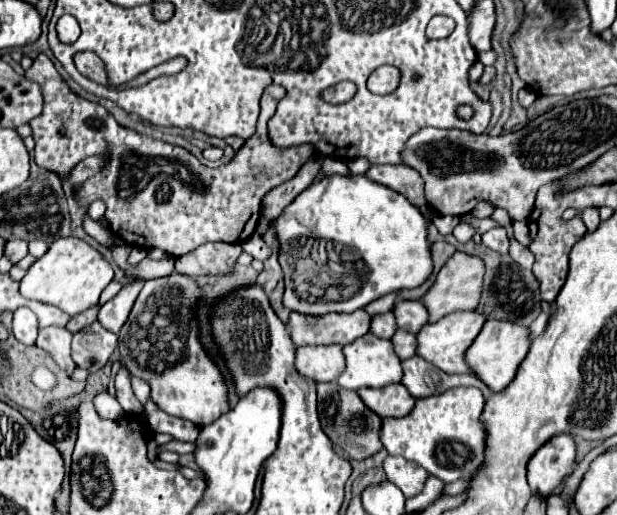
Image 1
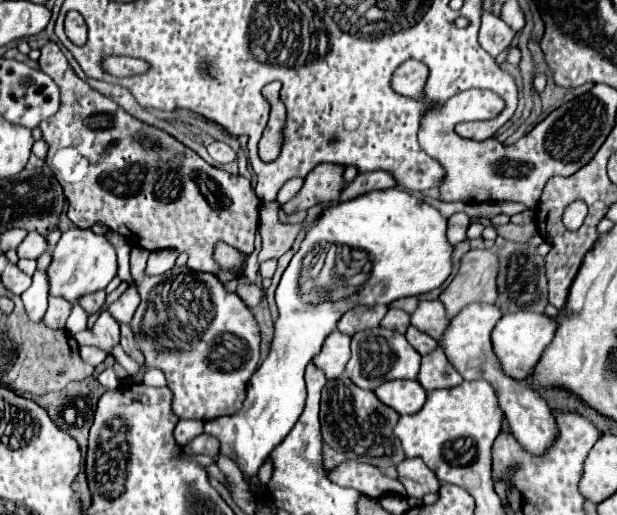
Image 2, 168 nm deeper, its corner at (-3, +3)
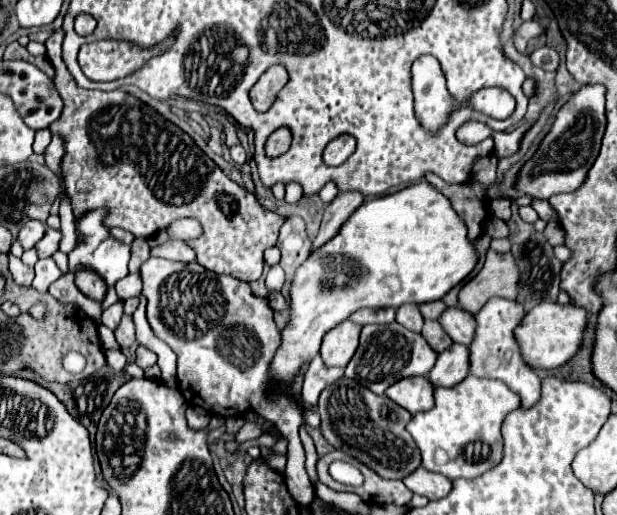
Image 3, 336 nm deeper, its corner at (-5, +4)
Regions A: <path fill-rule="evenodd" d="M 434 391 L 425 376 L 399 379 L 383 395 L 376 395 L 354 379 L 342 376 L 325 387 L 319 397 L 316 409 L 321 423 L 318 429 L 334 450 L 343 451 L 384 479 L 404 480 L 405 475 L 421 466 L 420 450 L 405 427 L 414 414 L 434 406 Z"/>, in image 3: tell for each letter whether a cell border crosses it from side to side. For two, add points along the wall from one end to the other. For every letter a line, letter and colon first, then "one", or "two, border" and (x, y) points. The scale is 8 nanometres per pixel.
A: two, border (385, 393), (398, 404), (412, 415)

